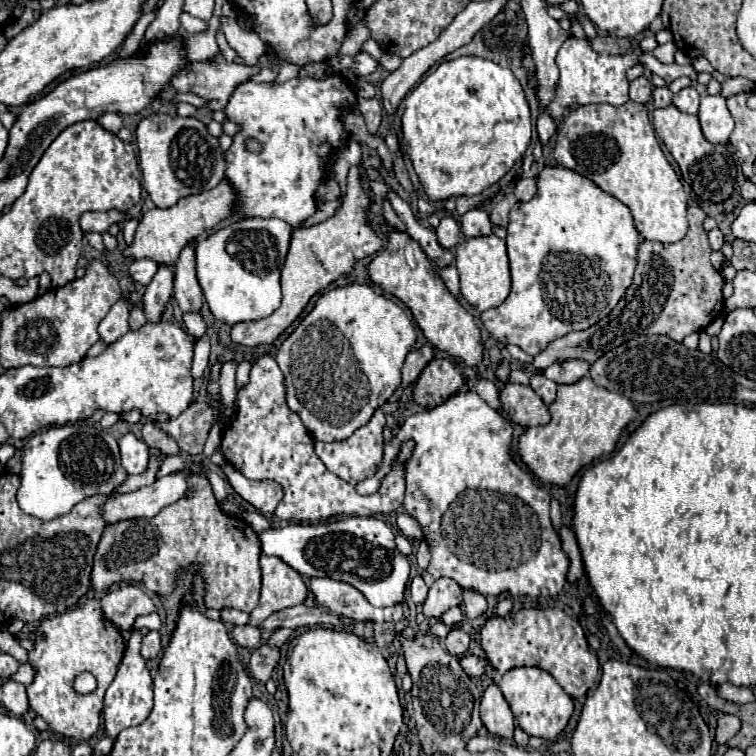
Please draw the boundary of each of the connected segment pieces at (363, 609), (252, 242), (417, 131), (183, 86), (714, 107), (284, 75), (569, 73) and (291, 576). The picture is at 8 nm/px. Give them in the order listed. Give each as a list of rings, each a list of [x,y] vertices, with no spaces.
[[[312,578],[310,590],[316,596],[316,602],[326,606],[330,612],[352,618],[356,622],[397,622],[403,617],[402,603],[387,608],[372,606],[362,592],[346,582],[336,582],[330,578]]]
[[[238,218],[232,224],[214,230],[206,238],[200,238],[194,250],[196,276],[202,286],[204,298],[216,320],[230,326],[248,320],[260,320],[270,316],[280,306],[280,270],[288,254],[290,236],[296,228],[278,218]]]
[[[460,56],[456,60],[440,62],[438,68],[432,70],[420,86],[404,98],[402,144],[430,202],[448,200],[452,196],[480,194],[488,186],[496,184],[526,152],[530,132],[530,108],[512,70],[478,56]]]
[[[218,54],[216,64],[194,62],[188,72],[180,72],[176,78],[172,78],[172,88],[206,98],[210,110],[224,110],[234,88],[258,70],[258,66],[244,66],[240,58],[236,58],[234,64],[228,64],[222,54]]]
[[[704,96],[698,110],[700,126],[704,132],[704,138],[712,144],[726,144],[732,130],[734,120],[726,108],[726,98],[722,96]]]
[[[292,64],[281,67],[281,69],[279,69],[277,78],[275,81],[273,81],[273,83],[280,85],[292,78],[297,77],[300,68],[300,66]]]
[[[570,36],[556,54],[556,64],[560,70],[556,96],[546,106],[546,112],[552,118],[562,118],[564,108],[568,106],[582,106],[582,104],[612,104],[622,106],[628,102],[628,80],[626,70],[638,62],[636,54],[622,54],[622,56],[602,56],[592,50],[588,38],[574,38]]]
[[[260,556],[260,570],[262,570],[262,594],[258,606],[250,612],[250,626],[262,626],[270,614],[298,606],[306,598],[306,584],[294,568],[290,568],[278,556]]]

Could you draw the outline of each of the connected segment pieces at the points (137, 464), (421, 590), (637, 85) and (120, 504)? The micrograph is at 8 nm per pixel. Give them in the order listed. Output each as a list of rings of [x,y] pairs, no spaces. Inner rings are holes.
[[[132,432],[124,434],[120,438],[120,454],[122,454],[122,466],[126,468],[128,474],[146,472],[150,462],[150,448],[142,438],[138,438]]]
[[[414,576],[412,578],[412,584],[410,584],[410,596],[416,604],[422,604],[426,600],[426,594],[428,594],[428,586],[424,584],[422,576]]]
[[[640,76],[630,82],[630,100],[646,104],[650,100],[650,96],[652,96],[652,84],[646,76]]]
[[[180,472],[168,474],[150,486],[110,496],[106,504],[102,504],[100,514],[106,520],[106,524],[116,524],[120,520],[130,518],[152,518],[164,506],[174,504],[184,494],[186,494],[186,476]]]

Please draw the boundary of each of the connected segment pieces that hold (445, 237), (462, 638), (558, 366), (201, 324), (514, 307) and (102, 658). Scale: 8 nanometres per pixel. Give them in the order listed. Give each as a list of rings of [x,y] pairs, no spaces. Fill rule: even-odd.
[[[446,216],[440,220],[436,228],[436,236],[442,248],[454,248],[460,242],[460,226],[452,216]]]
[[[458,628],[458,630],[452,630],[448,636],[446,636],[446,640],[444,640],[444,646],[446,646],[446,650],[452,654],[452,656],[464,656],[464,652],[468,650],[468,642],[470,642],[470,638],[468,638],[468,634],[462,630],[462,628]]]
[[[564,360],[564,362],[554,362],[550,368],[544,370],[544,374],[556,384],[574,384],[580,378],[584,378],[588,370],[590,362],[586,360]]]
[[[184,314],[184,324],[186,324],[186,330],[190,332],[190,336],[194,336],[196,340],[200,340],[206,332],[206,322],[202,318],[202,314]]]
[[[546,166],[538,174],[536,196],[528,202],[516,202],[510,210],[506,232],[512,290],[500,306],[482,312],[482,324],[498,342],[516,344],[526,354],[538,356],[538,352],[552,340],[594,326],[612,312],[632,284],[638,254],[638,230],[630,208],[570,168]]]
[[[88,600],[76,610],[46,618],[38,630],[44,632],[44,640],[34,640],[36,648],[30,652],[28,660],[36,668],[34,682],[28,686],[30,708],[48,722],[50,730],[66,738],[90,740],[98,730],[102,698],[118,672],[126,644],[118,630],[102,616],[98,600]],[[82,672],[94,674],[98,682],[96,690],[90,694],[78,694],[72,686],[74,678]]]

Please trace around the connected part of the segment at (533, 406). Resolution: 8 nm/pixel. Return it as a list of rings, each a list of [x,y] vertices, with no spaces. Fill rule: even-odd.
[[[506,382],[500,390],[500,402],[502,410],[510,414],[510,420],[524,428],[542,426],[550,422],[548,406],[530,386]]]

